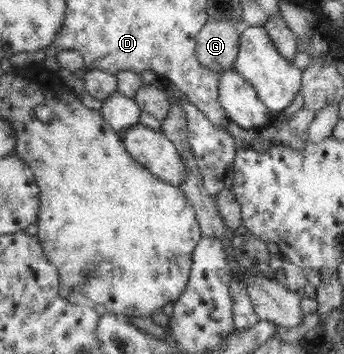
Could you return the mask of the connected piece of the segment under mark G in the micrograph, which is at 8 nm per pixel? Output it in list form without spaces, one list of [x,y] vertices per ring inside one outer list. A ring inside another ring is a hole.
[[[230,21],[205,22],[195,36],[195,58],[211,71],[231,69],[240,33]]]

